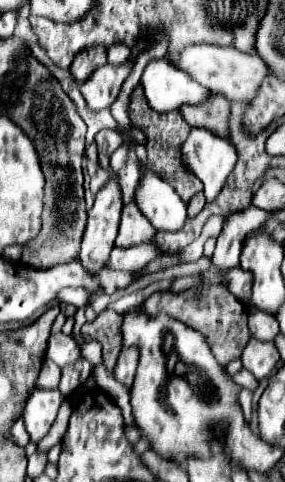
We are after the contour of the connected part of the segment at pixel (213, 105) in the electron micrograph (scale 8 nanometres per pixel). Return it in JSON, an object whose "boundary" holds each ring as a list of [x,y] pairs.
{"boundary":[[[210,92],[204,102],[184,104],[180,114],[192,128],[206,126],[208,130],[214,130],[214,134],[220,134],[220,138],[228,138],[228,100],[224,94]]]}

